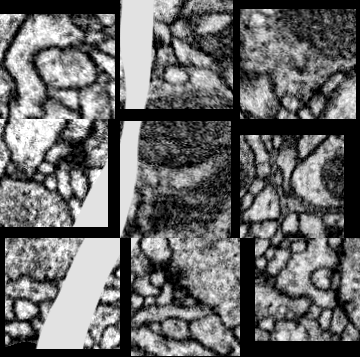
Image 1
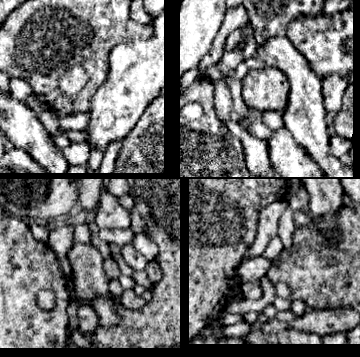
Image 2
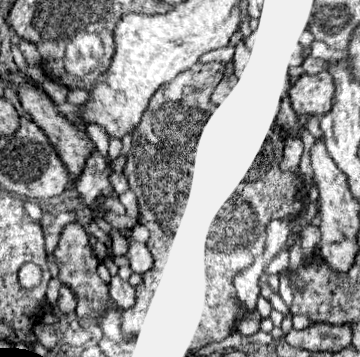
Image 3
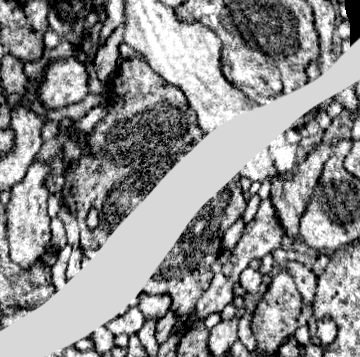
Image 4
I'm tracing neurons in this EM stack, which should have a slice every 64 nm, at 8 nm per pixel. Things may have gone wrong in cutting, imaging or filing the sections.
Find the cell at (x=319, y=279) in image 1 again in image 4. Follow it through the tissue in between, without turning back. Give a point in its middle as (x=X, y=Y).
(x=290, y=350)

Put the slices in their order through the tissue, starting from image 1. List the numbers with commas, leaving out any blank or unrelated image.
1, 2, 3, 4

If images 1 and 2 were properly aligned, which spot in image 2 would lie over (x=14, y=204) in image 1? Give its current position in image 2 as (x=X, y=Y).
(x=337, y=232)

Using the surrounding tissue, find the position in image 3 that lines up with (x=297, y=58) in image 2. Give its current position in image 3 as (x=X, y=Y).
(x=348, y=65)

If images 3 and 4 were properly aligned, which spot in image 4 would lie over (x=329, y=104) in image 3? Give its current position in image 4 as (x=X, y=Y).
(x=51, y=92)

